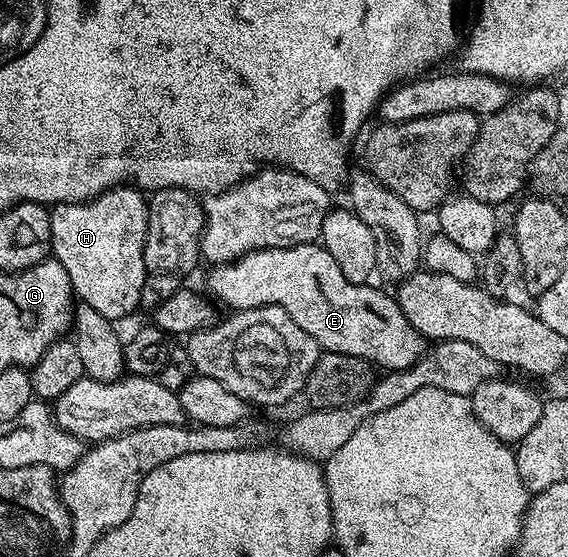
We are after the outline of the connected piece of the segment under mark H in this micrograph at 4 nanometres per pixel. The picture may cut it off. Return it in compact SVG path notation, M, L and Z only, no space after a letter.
M120 187L91 201L57 205L50 210L51 253L65 267L72 293L113 323L139 309L141 283L149 272L143 254L149 227L148 204L140 190Z

